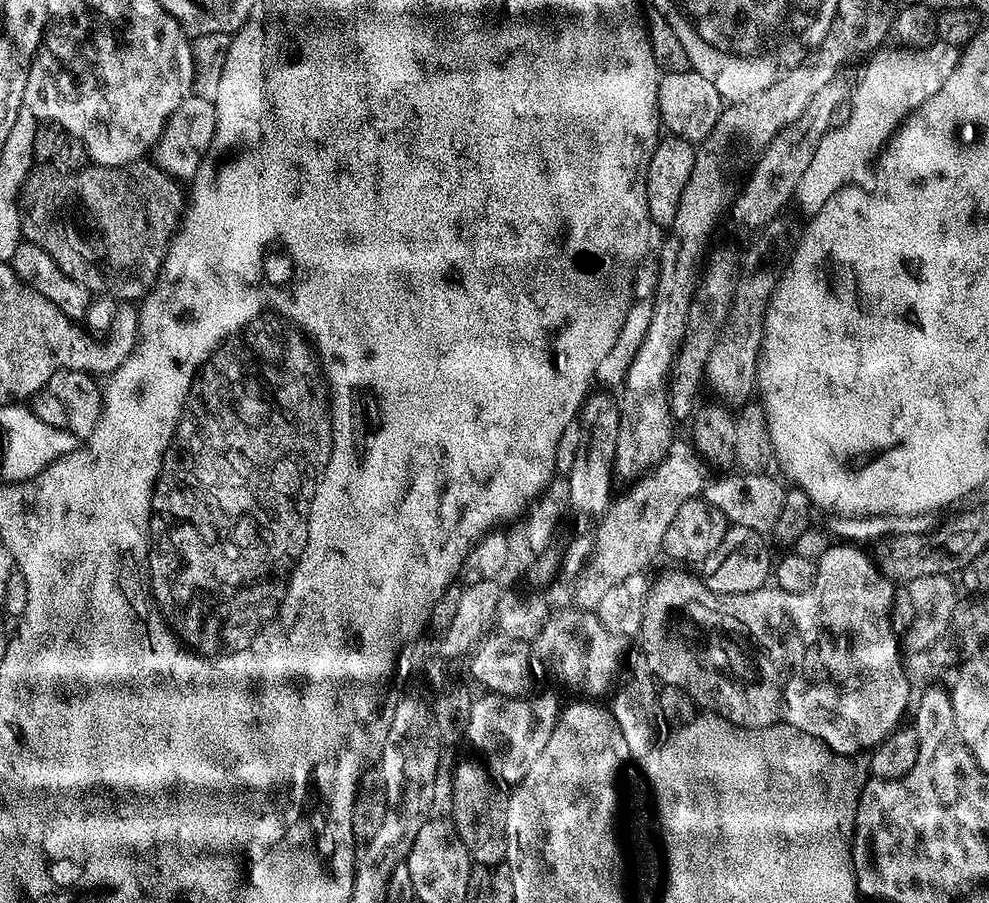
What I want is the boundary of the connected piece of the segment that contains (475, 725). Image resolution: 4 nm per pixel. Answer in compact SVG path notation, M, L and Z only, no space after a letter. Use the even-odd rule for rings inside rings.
M544 692L533 700L525 698L505 698L495 694L480 694L472 701L470 722L466 733L467 743L472 743L484 755L483 763L490 769L493 777L501 776L515 786L538 762L546 750L546 742L554 734L556 723L560 721L562 703L552 692Z

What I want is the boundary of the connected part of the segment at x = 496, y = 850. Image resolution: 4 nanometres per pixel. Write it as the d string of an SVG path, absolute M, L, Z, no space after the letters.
M460 764L452 780L451 819L470 854L473 865L495 869L506 861L506 822L504 821L505 801L496 793L493 777L487 769L474 764Z

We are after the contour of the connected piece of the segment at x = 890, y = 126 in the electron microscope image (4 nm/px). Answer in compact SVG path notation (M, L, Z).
M933 42L924 48L906 48L903 46L881 47L867 57L864 69L856 80L856 89L850 92L850 118L846 118L846 124L841 128L831 129L818 142L818 150L814 150L814 158L810 161L810 167L802 173L802 178L796 187L795 203L800 203L800 208L805 212L805 217L812 217L830 202L830 198L845 188L855 185L864 175L869 175L870 169L877 163L878 157L887 147L889 141L896 135L898 129L907 121L908 117L917 110L923 108L928 100L942 90L946 78L950 78L950 70L956 68L960 60L961 49Z

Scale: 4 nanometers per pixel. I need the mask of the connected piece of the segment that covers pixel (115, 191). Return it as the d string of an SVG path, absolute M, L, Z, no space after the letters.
M137 162L135 164L123 164L120 168L101 168L99 166L85 166L80 172L67 174L55 170L49 172L37 172L32 170L27 176L19 195L20 222L23 239L29 244L38 246L50 254L50 258L62 270L64 276L69 276L74 282L78 282L93 297L108 297L117 302L140 302L156 287L156 279L164 266L164 259L168 254L168 248L172 244L172 237L176 235L180 221L184 218L186 209L186 192L182 189L181 181L174 179L157 168L152 162Z

